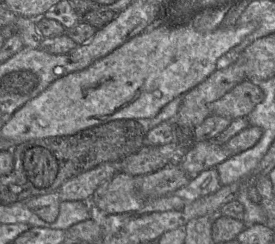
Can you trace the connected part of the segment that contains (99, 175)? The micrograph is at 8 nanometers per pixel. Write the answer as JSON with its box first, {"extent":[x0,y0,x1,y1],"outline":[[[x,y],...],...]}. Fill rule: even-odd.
{"extent":[57,163,120,201],"outline":[[[102,163],[66,182],[57,190],[61,201],[89,201],[101,183],[120,171],[120,163]]]}

